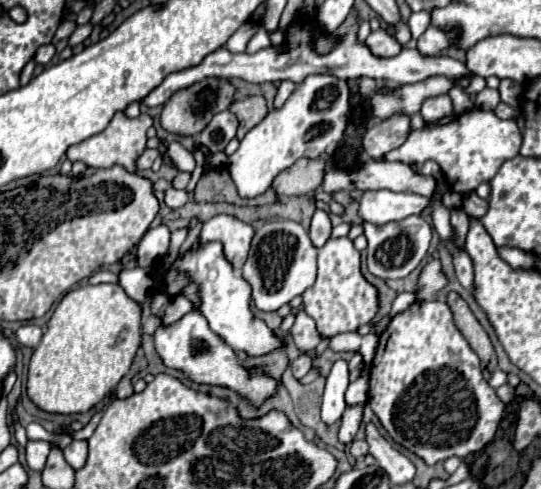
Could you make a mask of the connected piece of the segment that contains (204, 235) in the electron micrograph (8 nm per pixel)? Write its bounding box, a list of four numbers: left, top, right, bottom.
[199,214,253,270]

